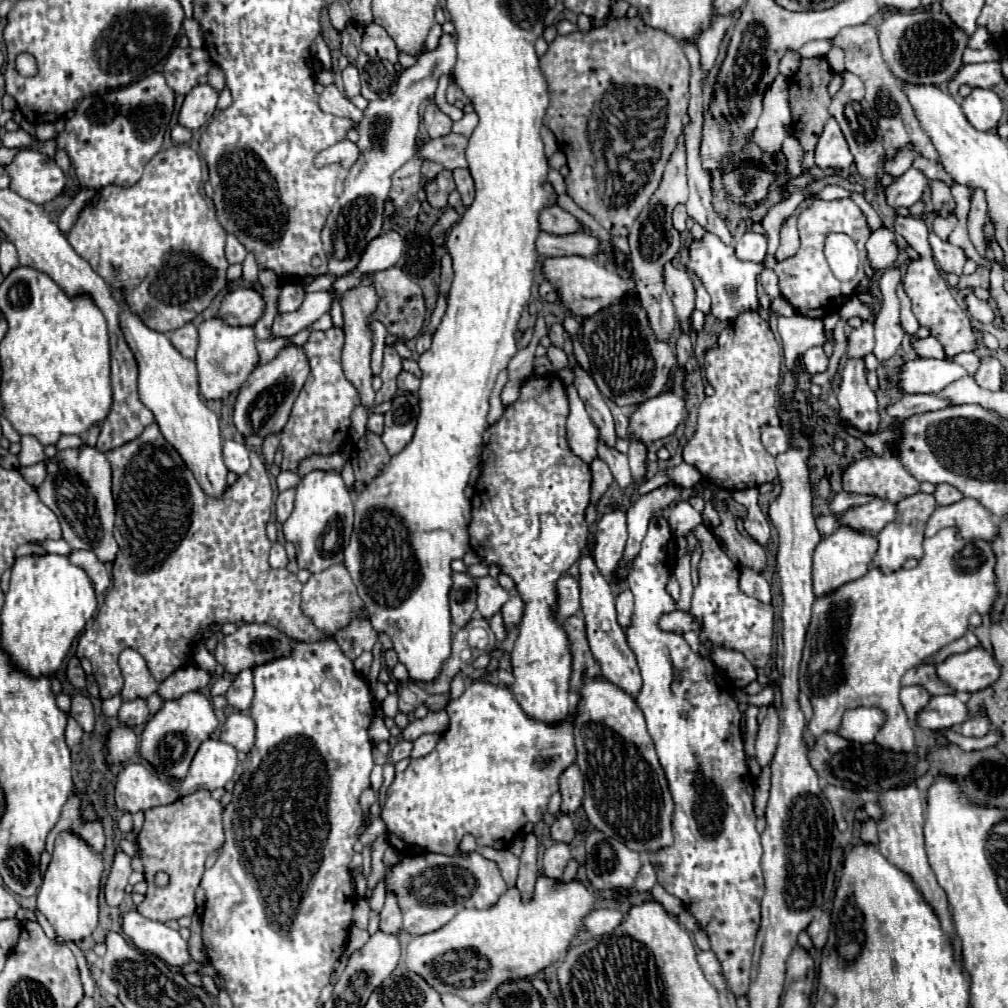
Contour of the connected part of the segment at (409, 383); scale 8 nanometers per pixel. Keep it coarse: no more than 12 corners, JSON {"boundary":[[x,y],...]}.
{"boundary":[[407,371],[397,377],[399,391],[417,393],[419,379]]}

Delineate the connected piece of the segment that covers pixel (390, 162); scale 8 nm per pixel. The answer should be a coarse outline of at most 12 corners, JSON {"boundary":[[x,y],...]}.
{"boundary":[[455,35],[369,101],[333,205],[329,273],[381,233],[393,173],[415,155],[419,105],[457,59]]}

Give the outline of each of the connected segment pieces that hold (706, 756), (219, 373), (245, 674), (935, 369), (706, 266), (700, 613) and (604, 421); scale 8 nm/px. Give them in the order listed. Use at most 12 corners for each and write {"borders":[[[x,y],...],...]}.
{"borders":[[[653,517],[627,585],[637,697],[675,801],[659,883],[747,993],[763,897],[731,685],[681,635]],[[199,325],[199,391],[227,399],[259,363],[253,327]],[[253,671],[233,679],[225,699],[239,711],[253,701]],[[947,359],[901,369],[905,393],[939,393],[967,375]],[[713,233],[689,245],[689,267],[711,315],[759,311],[757,263],[739,261]],[[705,525],[691,613],[699,637],[757,669],[773,653],[773,607],[739,589],[739,567]],[[575,367],[585,409],[605,445],[615,447],[615,423],[587,371]]]}

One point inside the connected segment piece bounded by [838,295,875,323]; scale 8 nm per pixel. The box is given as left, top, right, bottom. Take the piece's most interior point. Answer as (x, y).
(853, 307)

